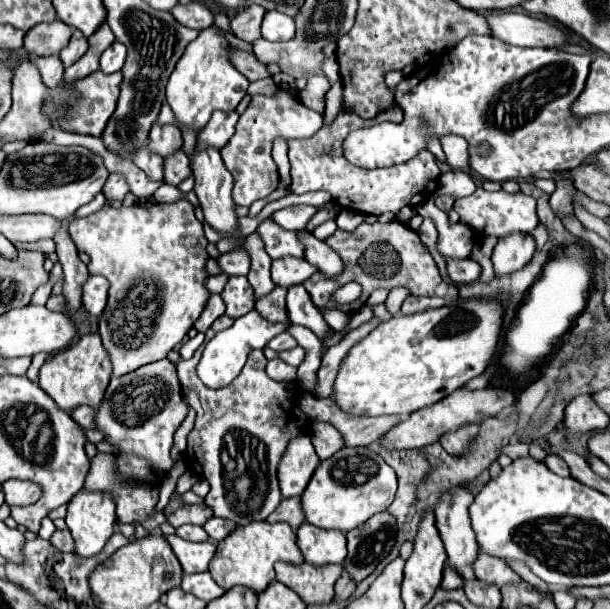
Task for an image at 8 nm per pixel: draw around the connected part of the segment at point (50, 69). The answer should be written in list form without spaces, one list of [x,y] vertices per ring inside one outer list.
[[[35,56],[33,58],[39,72],[41,72],[41,78],[43,78],[43,84],[47,88],[55,88],[59,84],[59,80],[63,78],[63,64],[59,60],[59,56],[47,56],[47,58],[39,58]]]

